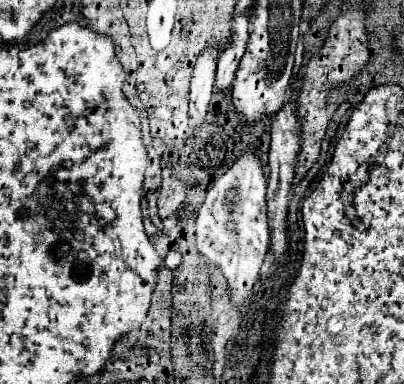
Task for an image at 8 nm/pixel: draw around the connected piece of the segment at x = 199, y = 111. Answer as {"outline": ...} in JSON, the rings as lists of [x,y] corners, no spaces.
{"outline":[[[211,44],[201,52],[201,56],[197,58],[197,64],[193,68],[189,116],[195,126],[203,124],[205,114],[207,114],[207,106],[209,106],[213,84],[215,84],[217,58],[219,58],[219,48],[215,44]]]}

